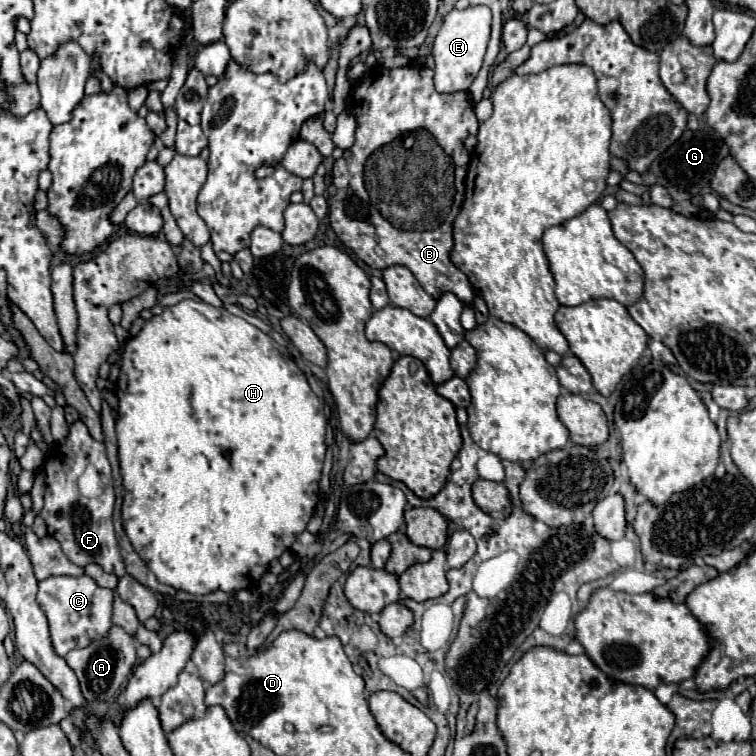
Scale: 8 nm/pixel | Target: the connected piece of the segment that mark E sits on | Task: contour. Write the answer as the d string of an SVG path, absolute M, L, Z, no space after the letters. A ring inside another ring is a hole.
M468 6L466 10L452 10L446 18L444 24L434 38L434 60L436 60L436 76L434 84L438 92L458 92L458 90L468 90L470 84L474 82L478 70L482 68L484 52L490 40L490 10L486 6Z

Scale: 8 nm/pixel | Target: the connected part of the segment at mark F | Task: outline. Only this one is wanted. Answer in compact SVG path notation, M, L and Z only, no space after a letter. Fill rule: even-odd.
M78 420L70 426L68 438L50 450L44 472L46 472L46 494L44 508L40 516L48 526L48 534L56 538L64 550L64 554L78 566L86 566L90 562L100 564L106 572L116 574L118 578L126 574L124 560L120 556L118 540L112 528L112 508L114 508L114 488L112 484L96 498L86 498L78 492L78 478L88 464L94 464L100 472L110 478L110 464L106 458L104 442L98 442L90 436L88 428Z

